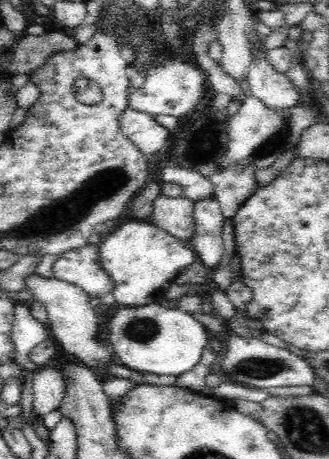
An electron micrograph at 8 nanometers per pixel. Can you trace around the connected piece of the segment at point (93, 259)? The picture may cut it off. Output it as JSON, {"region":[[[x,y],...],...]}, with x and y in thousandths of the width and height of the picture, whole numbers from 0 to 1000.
{"region":[[[264,532],[182,556],[158,588],[173,610],[249,627],[280,651],[347,636],[353,621],[304,575],[301,532]]]}

